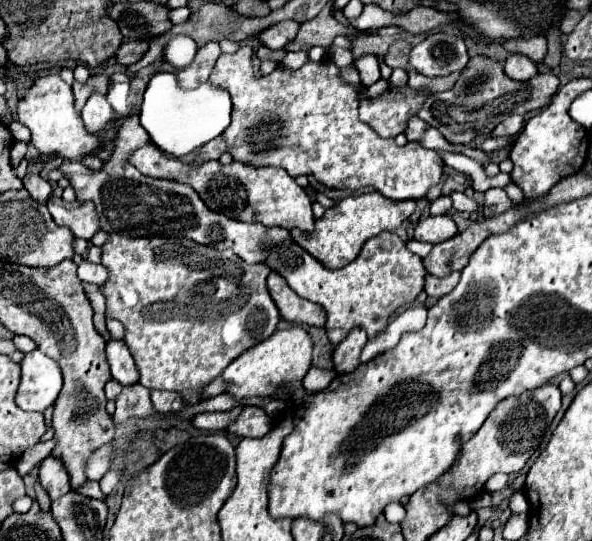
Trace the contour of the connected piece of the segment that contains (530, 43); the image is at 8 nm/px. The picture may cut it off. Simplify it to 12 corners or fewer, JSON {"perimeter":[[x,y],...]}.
{"perimeter":[[509,39],[503,47],[509,53],[521,53],[535,63],[543,61],[547,41]]}

